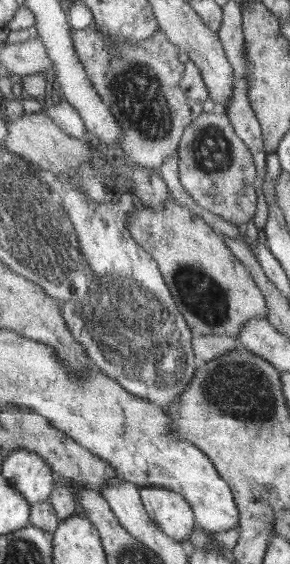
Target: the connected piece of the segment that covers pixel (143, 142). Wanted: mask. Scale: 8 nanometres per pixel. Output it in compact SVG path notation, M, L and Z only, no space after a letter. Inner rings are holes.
M93 21L84 29L72 30L72 38L90 82L121 127L119 152L123 157L133 165L156 170L166 160L179 157L181 139L194 117L181 85L186 69L180 62L181 48L170 41L166 31L158 28L154 36L140 43L118 41L102 33Z

